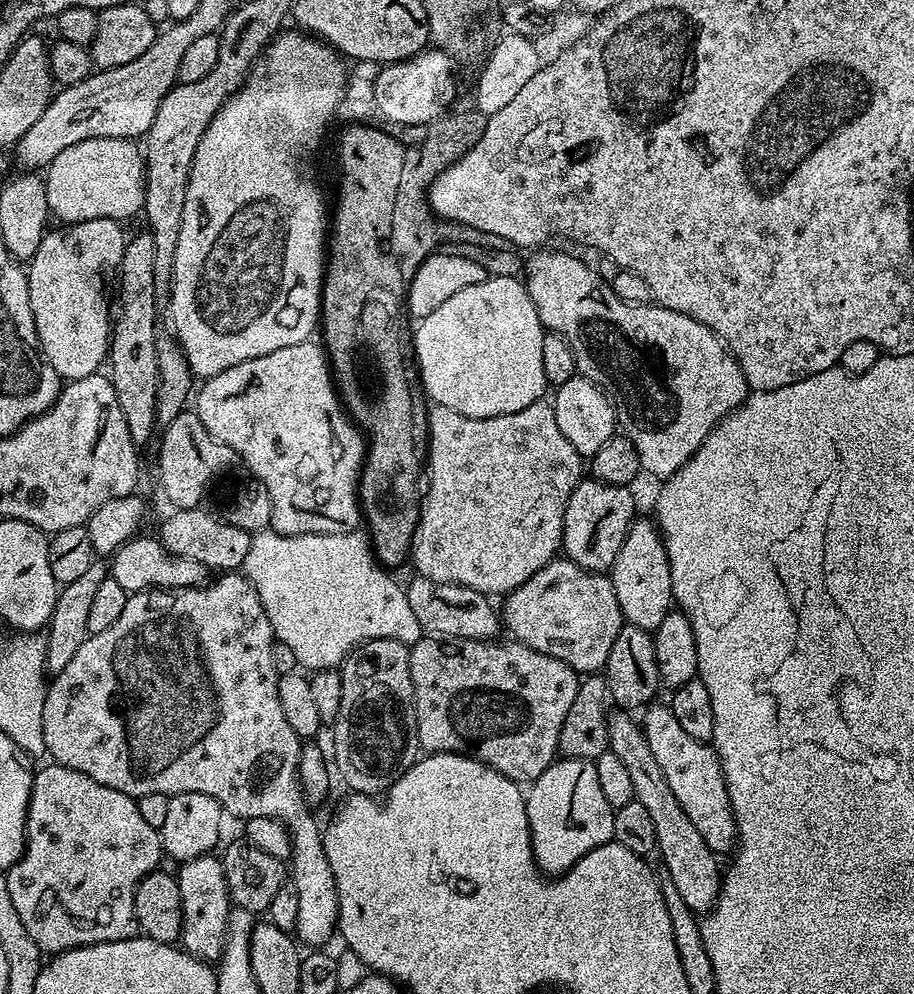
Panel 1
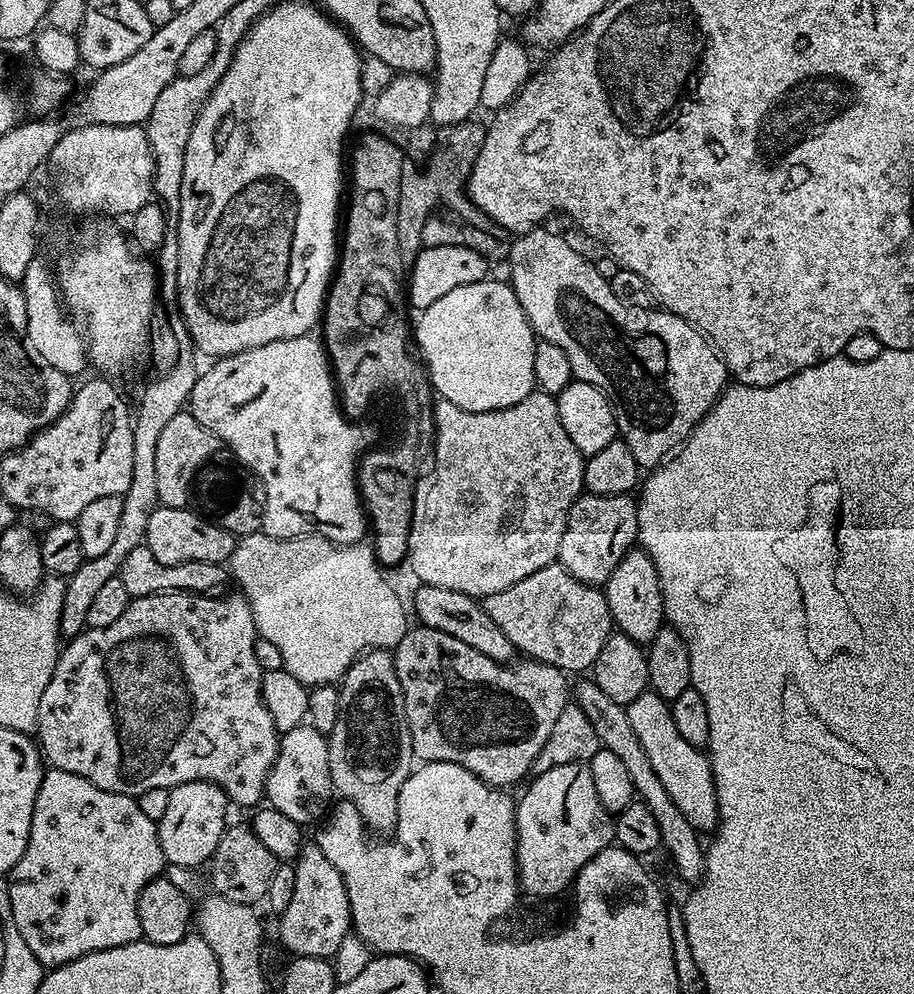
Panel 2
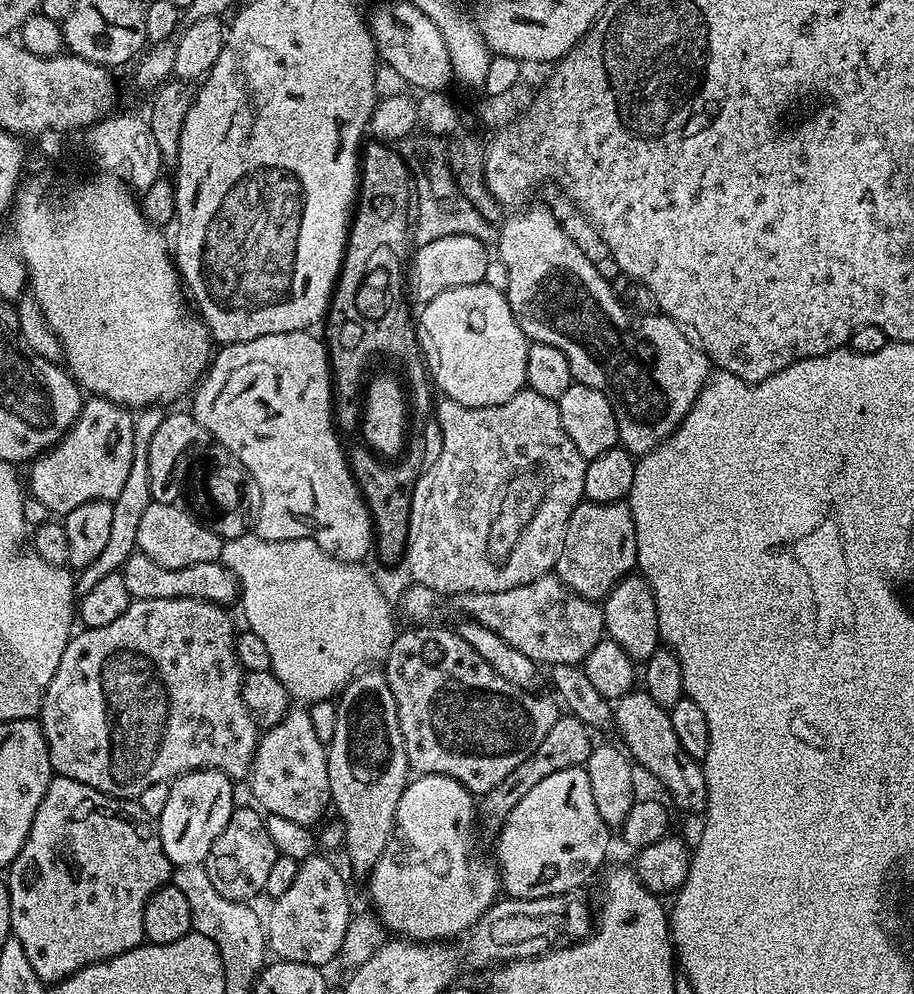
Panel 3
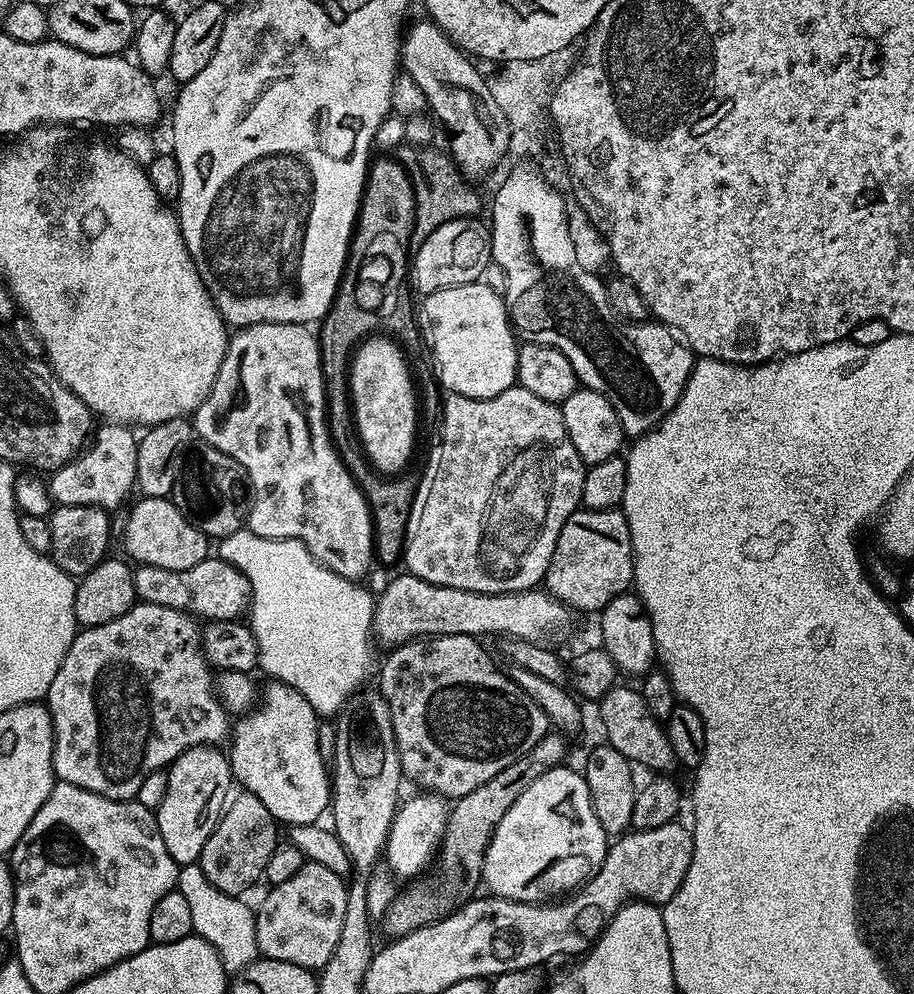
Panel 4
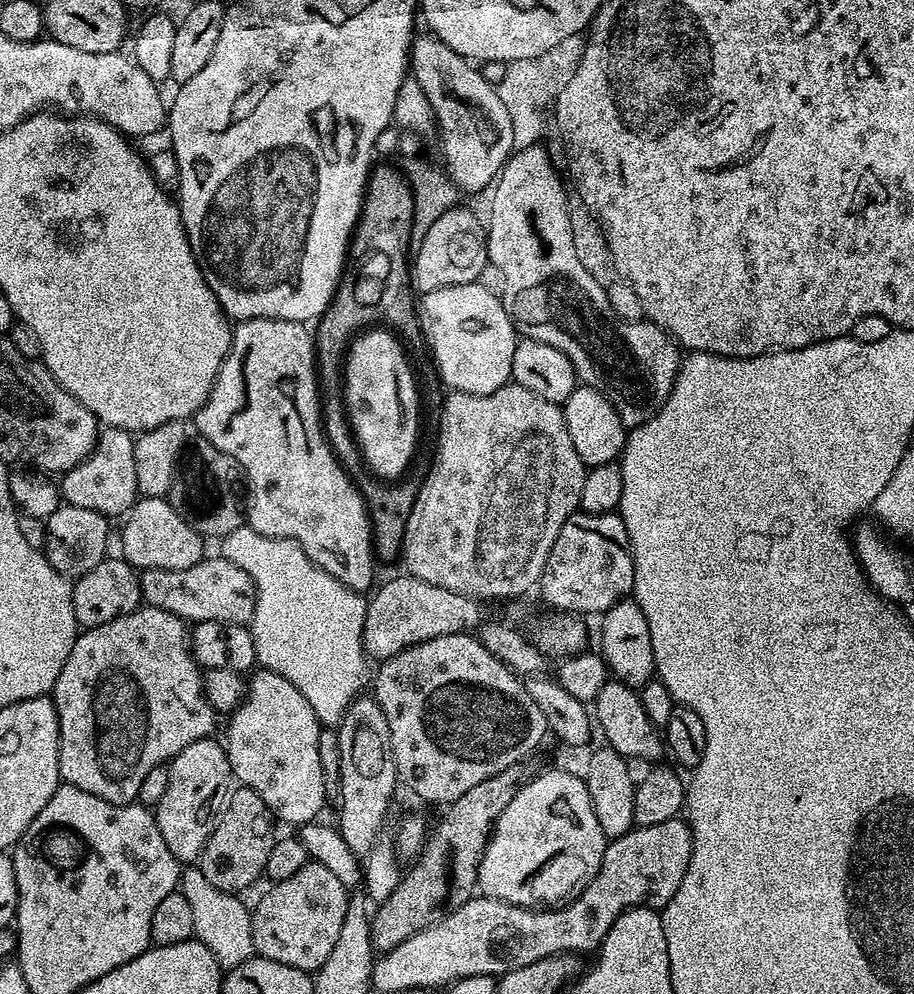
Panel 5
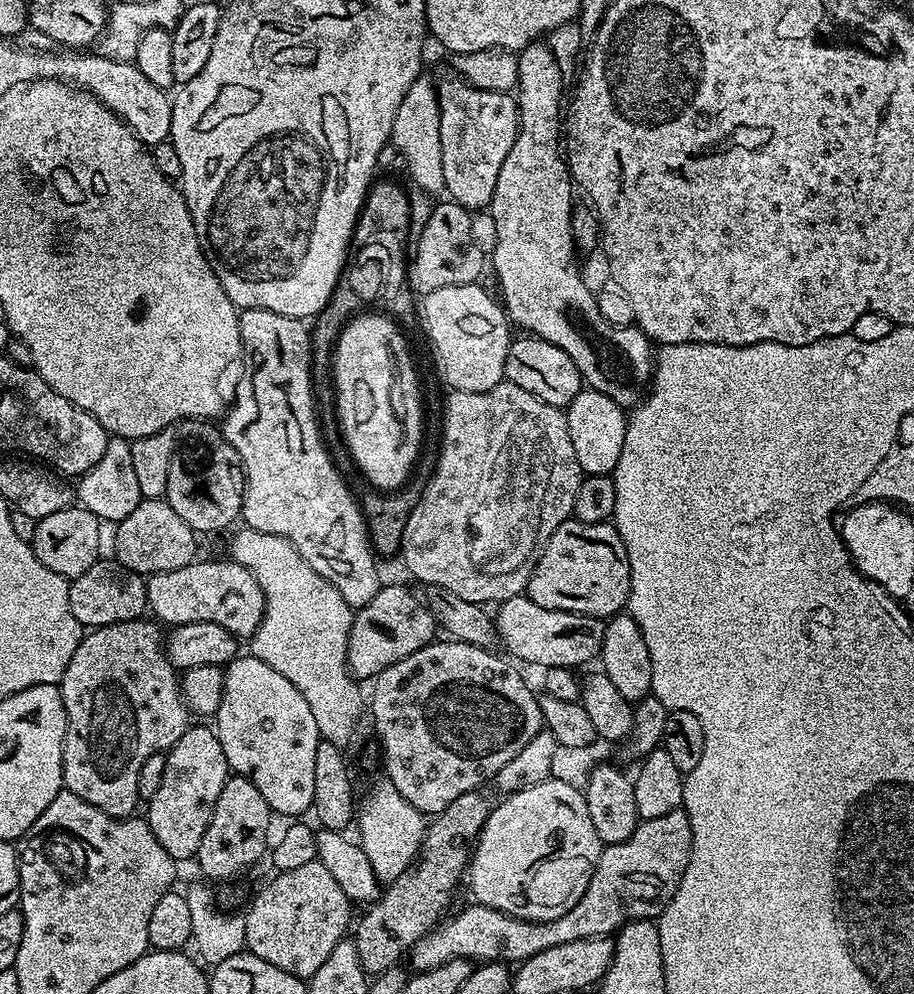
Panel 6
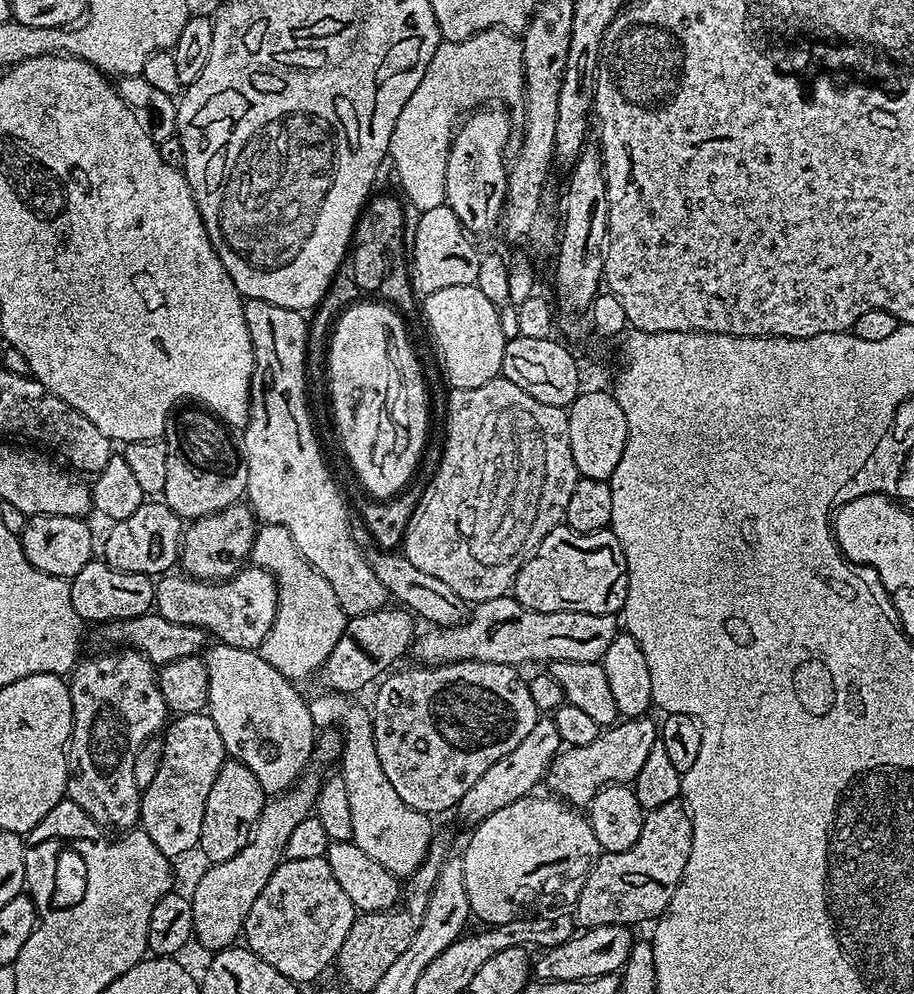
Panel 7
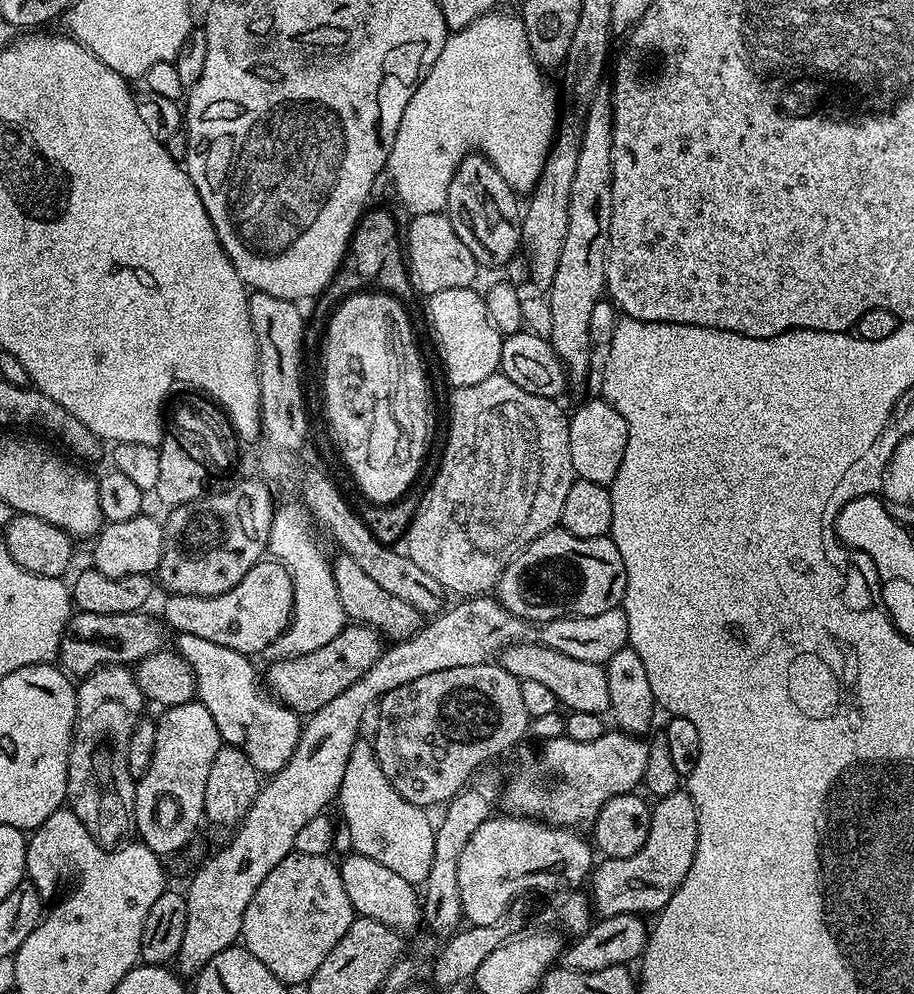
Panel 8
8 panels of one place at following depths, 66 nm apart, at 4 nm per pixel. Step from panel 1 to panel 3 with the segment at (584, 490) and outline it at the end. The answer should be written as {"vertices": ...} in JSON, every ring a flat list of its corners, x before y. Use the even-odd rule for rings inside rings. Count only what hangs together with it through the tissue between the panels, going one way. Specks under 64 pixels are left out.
{"vertices":[[582,502,570,514,555,575,570,590,587,600,603,601,608,591,636,568,636,531,627,503]]}

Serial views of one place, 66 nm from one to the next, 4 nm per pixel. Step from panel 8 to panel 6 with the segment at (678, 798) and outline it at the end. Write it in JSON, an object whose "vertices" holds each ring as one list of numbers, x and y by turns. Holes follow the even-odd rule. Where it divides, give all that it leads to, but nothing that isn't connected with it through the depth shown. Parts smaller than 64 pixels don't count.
{"vertices":[[682,810,679,812,671,812,670,814,662,814,662,818,650,818,649,820,641,820,637,824,634,834,630,838,626,838,626,842,618,842,617,844,606,844,601,847,600,857,598,858,598,866,594,870,594,874,590,878,590,886,586,886,586,894,582,894,582,898,578,898,578,902,574,906,574,910,570,910,566,914,562,914,562,918,554,918,553,920,519,920,513,916,508,916,505,912,499,912,493,908,487,908,485,904,475,902,469,903,469,908,464,908,457,914,453,920,445,919,435,930,428,933,424,939,416,943,416,947,410,953,410,961,412,960,413,969,423,970,436,968,442,963,446,963,452,957,464,957,471,962,523,962,529,960,534,954,538,954,542,950,546,950,550,946,558,946,562,942,574,942,578,938,590,938,591,936,612,936,617,930,624,927,631,920,652,920,659,917,664,911,664,907,670,902,670,898,674,898,674,894,678,890,678,886,682,882,682,874,686,874,686,866,690,862,690,854,692,853,692,827,688,821,688,815]]}

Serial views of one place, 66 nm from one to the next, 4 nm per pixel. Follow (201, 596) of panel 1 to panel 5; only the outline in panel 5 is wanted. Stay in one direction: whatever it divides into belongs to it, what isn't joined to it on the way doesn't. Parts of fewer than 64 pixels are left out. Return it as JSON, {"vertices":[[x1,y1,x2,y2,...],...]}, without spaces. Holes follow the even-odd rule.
{"vertices":[[141,606,130,614,122,614,122,618,114,618,114,622,106,622,106,626,98,626,81,631,70,650,70,658,66,658,66,666,62,666,62,674,58,674,58,682,50,693,52,704,58,714,58,730,60,731,60,749,58,750,58,766,61,781,78,790,86,790,86,794,94,794,94,798,102,798,111,804,131,804,139,797,142,790,142,778,154,770,154,766,171,762,190,742,207,740,216,728,218,714,210,706,204,696,204,677,202,669,192,656,190,628,179,616,170,614,161,608],[313,863,311,866,298,870,291,878,277,880,271,885,272,889,257,902,252,914,252,947,255,955,265,956,267,960,282,962,286,966,294,966,298,970,312,974,330,958,330,950,334,950,334,942,338,942,338,930,342,930,342,918,346,918,349,889,334,878,326,866]]}

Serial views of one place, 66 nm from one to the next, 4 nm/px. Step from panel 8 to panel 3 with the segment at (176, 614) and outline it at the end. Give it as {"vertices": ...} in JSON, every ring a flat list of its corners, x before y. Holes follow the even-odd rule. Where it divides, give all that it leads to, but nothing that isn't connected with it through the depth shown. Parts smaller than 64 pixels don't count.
{"vertices":[[139,550,133,552,132,557,125,562,122,575,126,582,126,590,133,600,146,598,195,598,206,600,209,604,232,606,238,600,238,581,223,562,202,562,185,568,167,568,158,566,146,554]]}

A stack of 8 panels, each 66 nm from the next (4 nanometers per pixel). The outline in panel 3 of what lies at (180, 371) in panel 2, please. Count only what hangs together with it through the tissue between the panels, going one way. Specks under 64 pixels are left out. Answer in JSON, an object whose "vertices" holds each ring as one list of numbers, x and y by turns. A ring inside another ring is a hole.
{"vertices":[[160,406,142,408,133,415,134,462,130,462,130,474,122,486,122,491,118,494,118,498,112,501,114,515,110,525,110,538,106,542,102,554,98,554,98,558,94,558,94,562,90,562,90,566,79,569,78,575,75,577,77,593,83,594,93,589,99,579,106,578,106,574,120,572,125,562,132,557,133,552,137,551,138,525,142,520,142,513,146,510,146,506,154,503,150,494,150,462,148,461,150,438,154,438,154,430,158,430,158,426,162,426,165,415,165,409]]}

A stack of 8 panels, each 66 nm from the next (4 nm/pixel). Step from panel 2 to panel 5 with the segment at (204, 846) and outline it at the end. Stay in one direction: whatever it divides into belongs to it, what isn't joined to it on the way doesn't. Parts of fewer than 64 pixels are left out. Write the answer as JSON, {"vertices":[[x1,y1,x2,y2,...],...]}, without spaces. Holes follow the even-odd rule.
{"vertices":[[216,738,195,740,171,760,167,769,166,794,162,794,160,803,154,808,156,825,176,860,196,862,199,861,206,838,216,825,216,817,224,807,234,780,228,753,225,745,221,741,219,744]]}

